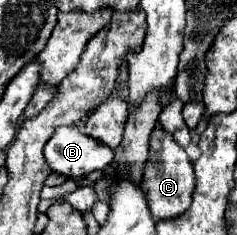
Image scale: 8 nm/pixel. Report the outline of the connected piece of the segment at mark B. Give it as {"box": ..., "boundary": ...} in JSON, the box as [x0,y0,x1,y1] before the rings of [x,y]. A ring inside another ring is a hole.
{"box":[44,126,114,178],"boundary":[[[60,126],[44,146],[50,168],[68,178],[80,178],[92,170],[106,168],[114,160],[114,150],[100,140],[92,140],[76,126]]]}

